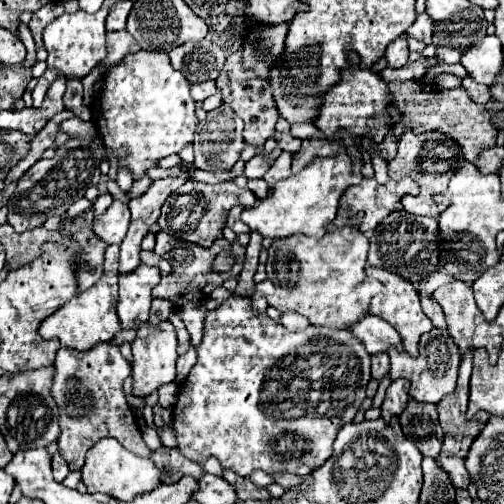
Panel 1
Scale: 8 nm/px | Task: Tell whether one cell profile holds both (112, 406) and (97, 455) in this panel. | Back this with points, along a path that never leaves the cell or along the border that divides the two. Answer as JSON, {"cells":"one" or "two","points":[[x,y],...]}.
{"cells":"two","points":[[81,469],[84,467],[88,450],[98,440],[107,437],[115,438],[124,448],[135,452],[138,456],[149,457]]}

